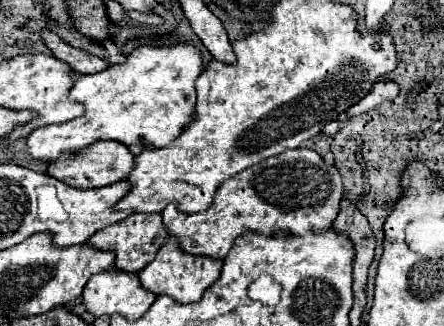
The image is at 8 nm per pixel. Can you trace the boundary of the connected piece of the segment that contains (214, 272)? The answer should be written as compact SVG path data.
M168 237L166 245L156 253L156 259L146 265L138 277L144 289L156 293L156 295L170 295L178 303L192 303L202 299L204 291L220 277L222 261L220 259L210 259L210 257L194 257L184 251L180 251L180 245L174 237Z

